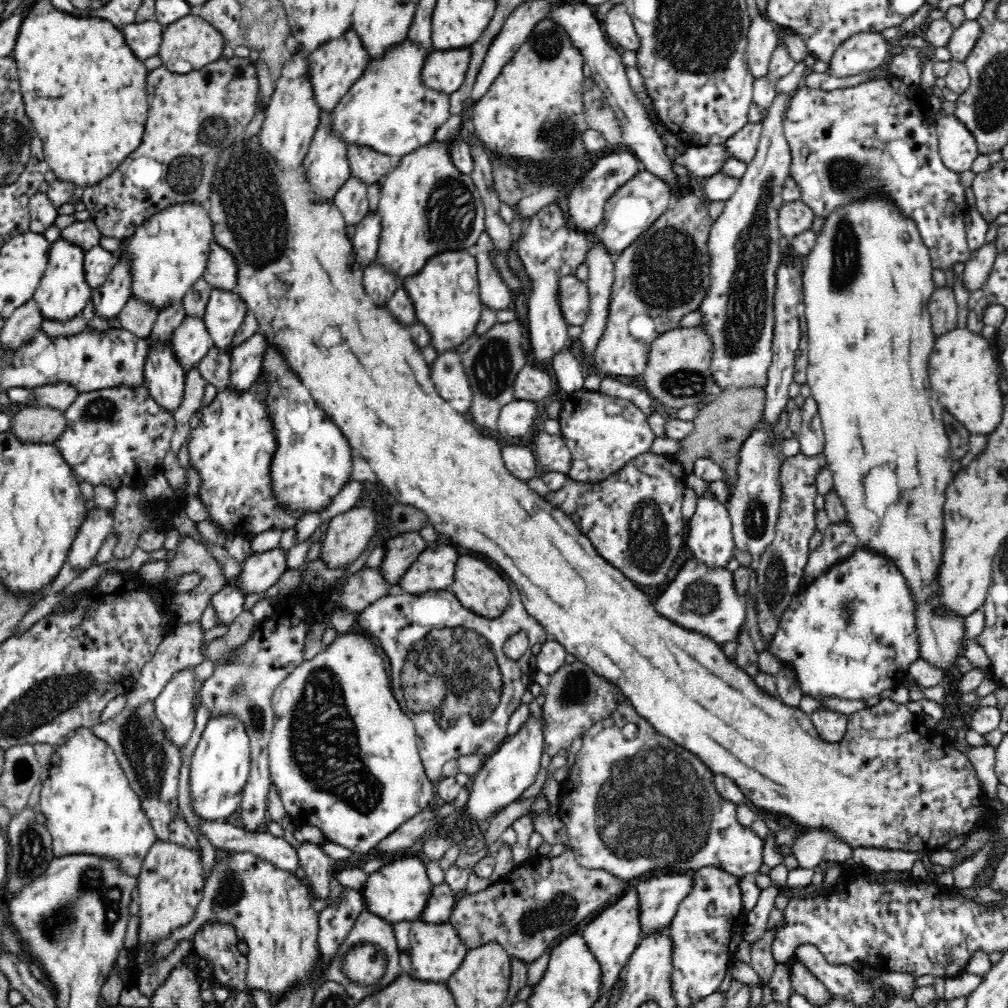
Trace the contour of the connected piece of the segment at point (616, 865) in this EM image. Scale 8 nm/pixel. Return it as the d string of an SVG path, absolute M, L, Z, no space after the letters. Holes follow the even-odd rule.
M628 699L625 702L618 703L615 710L606 718L597 720L587 731L584 731L581 749L577 752L575 758L574 766L568 772L568 777L561 782L561 789L554 800L555 808L558 810L556 814L566 827L566 835L569 838L567 844L580 866L592 870L607 870L626 882L651 870L672 873L695 872L700 868L704 868L704 866L710 865L721 868L736 877L754 876L759 872L758 869L763 863L764 839L758 837L752 829L740 826L737 821L737 805L722 798L714 784L714 772L696 753L682 747L670 737L662 735L650 721L636 712L634 705ZM628 722L633 722L638 726L638 735L635 739L627 739L622 733L624 732L624 725L628 724Z

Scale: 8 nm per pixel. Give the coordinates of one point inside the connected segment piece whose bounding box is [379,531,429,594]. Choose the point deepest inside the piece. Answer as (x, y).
(401, 552)

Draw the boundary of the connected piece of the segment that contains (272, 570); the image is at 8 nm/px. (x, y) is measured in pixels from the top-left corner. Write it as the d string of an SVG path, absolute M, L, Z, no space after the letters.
M272 548L258 552L243 562L242 576L233 582L242 587L246 594L266 592L278 584L288 570L288 552L284 548Z

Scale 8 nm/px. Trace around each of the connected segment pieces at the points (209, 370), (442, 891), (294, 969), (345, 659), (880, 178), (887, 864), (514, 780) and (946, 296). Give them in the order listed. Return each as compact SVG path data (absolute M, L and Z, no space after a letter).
M214 344L208 349L208 352L206 352L204 358L202 358L202 360L197 364L202 378L204 378L207 384L213 384L218 391L221 391L223 388L230 385L230 366L231 351L220 348Z
M446 881L432 886L432 896L424 910L422 920L431 923L448 923L454 912L460 892L454 891Z
M216 850L214 864L203 884L203 895L196 905L193 917L176 927L166 939L160 940L155 956L164 956L176 946L178 939L192 939L204 924L223 924L232 927L235 937L248 946L246 983L249 992L262 990L270 994L273 1004L290 990L294 983L310 982L310 974L314 970L317 957L317 932L319 929L318 914L314 908L315 896L312 890L298 880L292 871L282 870L272 861L254 852Z
M355 625L346 632L340 632L334 638L334 642L328 644L328 648L322 649L322 652L317 656L305 660L300 666L297 666L279 684L272 702L274 726L268 746L269 770L272 782L278 790L278 796L280 796L287 815L291 816L294 828L300 824L312 823L318 825L328 835L330 842L342 845L352 852L368 852L377 846L383 838L394 832L403 822L419 815L434 803L434 784L428 777L419 755L419 744L412 719L400 707L399 700L396 700L395 693L392 692L387 657L371 636L362 632L358 626Z
M893 77L837 90L803 87L792 95L783 129L793 157L791 179L800 188L800 199L816 216L827 219L848 204L880 196L884 202L891 203L902 218L916 225L933 268L948 270L957 262L963 263L972 251L965 233L970 207L959 174L946 168L939 156L935 108L931 100L931 94L920 85L904 84Z
M858 847L852 857L856 864L870 867L872 871L904 871L911 869L916 860L922 860L925 851L908 852L902 849Z
M530 713L526 722L518 728L516 734L508 735L505 741L488 757L482 769L474 775L474 783L466 803L465 813L470 820L484 821L492 812L504 808L516 801L524 790L536 784L536 778L542 770L542 753L544 752L544 717Z
M936 286L927 307L932 319L932 330L936 336L958 325L960 309L950 286Z

